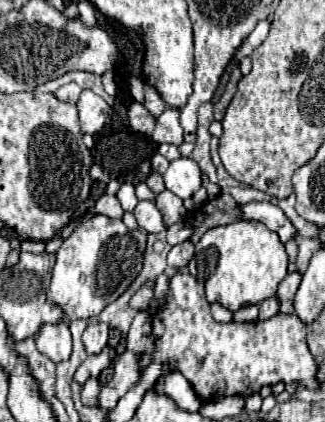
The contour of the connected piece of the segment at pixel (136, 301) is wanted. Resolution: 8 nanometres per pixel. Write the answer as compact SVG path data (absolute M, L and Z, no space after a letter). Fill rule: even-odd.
M147 281L133 297L131 297L131 307L137 309L137 311L147 311L149 309L149 303L153 299L153 287L155 287L155 281Z

